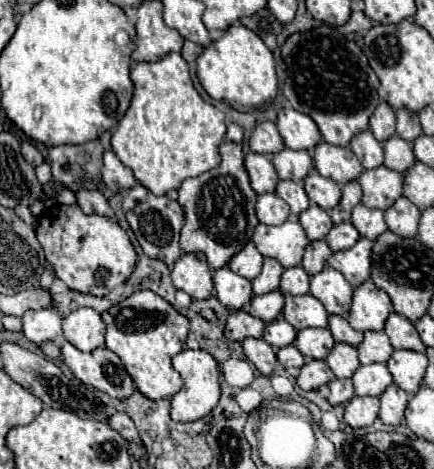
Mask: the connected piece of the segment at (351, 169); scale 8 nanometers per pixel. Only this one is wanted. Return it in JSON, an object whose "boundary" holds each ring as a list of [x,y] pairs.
{"boundary":[[[323,140],[313,148],[313,166],[321,176],[339,184],[359,178],[359,174],[365,170],[349,148],[333,146]]]}

